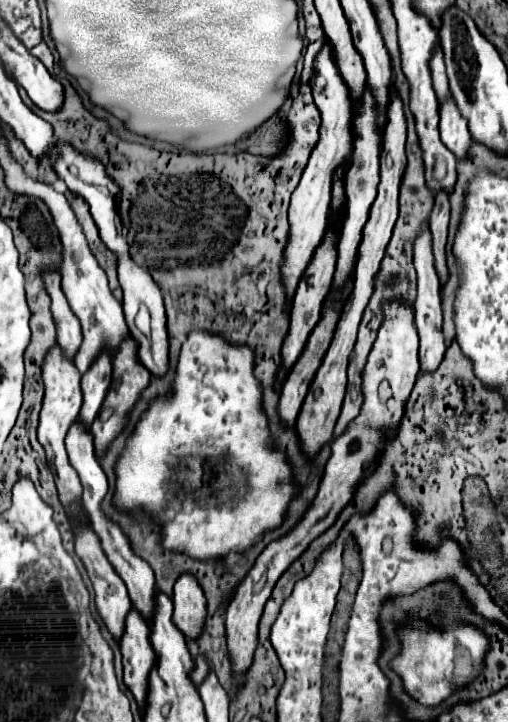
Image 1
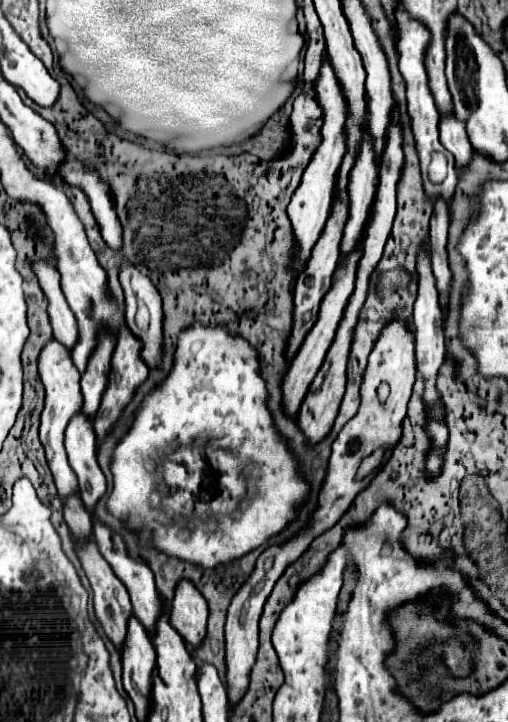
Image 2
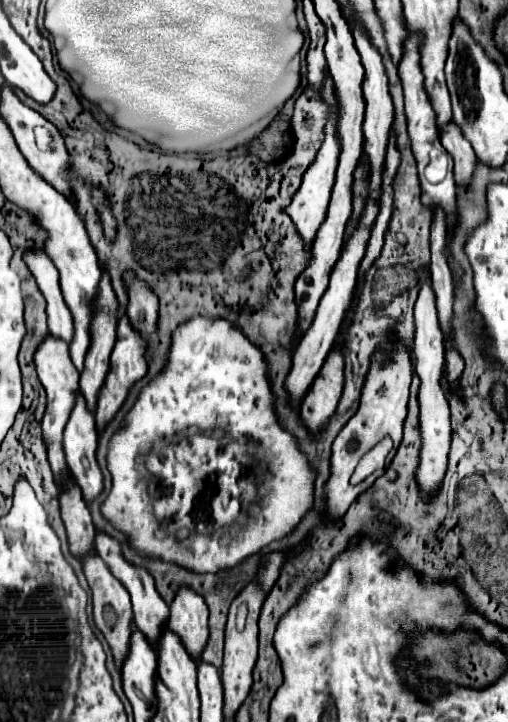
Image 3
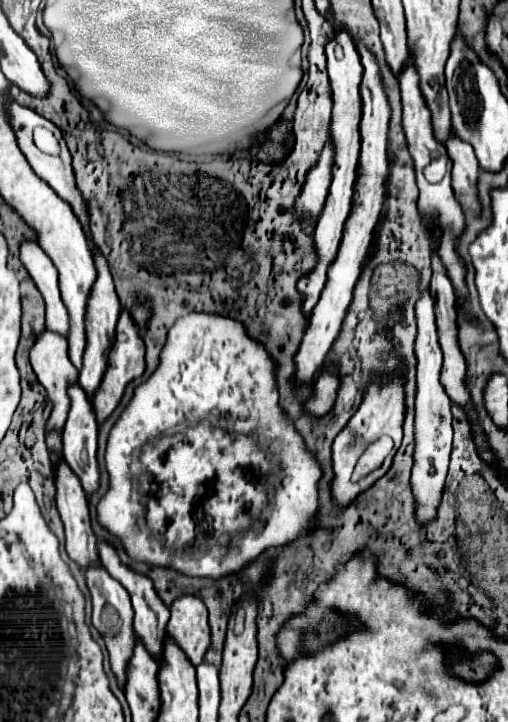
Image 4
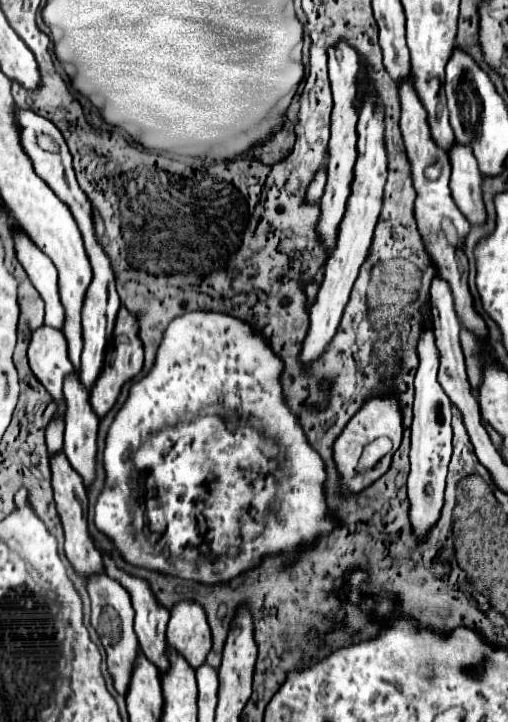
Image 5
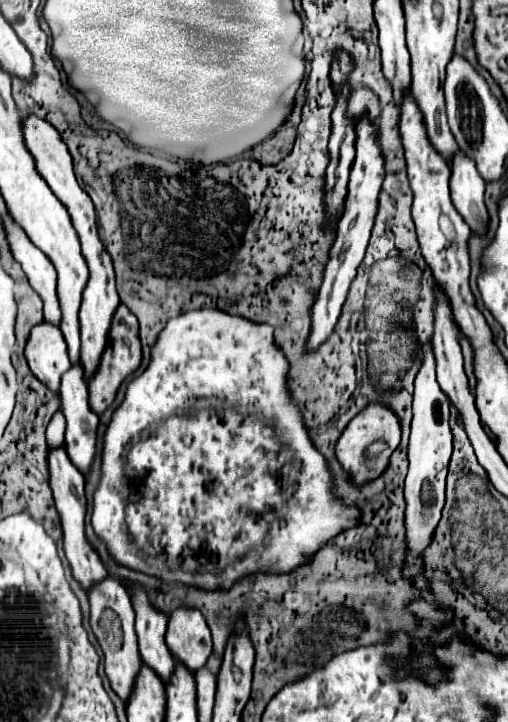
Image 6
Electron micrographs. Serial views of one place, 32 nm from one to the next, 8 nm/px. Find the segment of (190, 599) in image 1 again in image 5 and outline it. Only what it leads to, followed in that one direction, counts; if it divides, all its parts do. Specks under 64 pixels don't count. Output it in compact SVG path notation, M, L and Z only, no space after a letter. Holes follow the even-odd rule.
M180 602L170 612L166 642L174 648L194 670L206 662L212 648L210 628L202 606Z

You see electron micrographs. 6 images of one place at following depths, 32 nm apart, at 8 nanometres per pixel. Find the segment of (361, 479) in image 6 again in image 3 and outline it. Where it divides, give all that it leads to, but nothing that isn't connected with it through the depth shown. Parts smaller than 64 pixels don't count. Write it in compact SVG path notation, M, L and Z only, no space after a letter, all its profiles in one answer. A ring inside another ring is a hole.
M386 344L386 346L382 348L382 352L378 352L378 354L372 358L372 368L370 368L368 378L366 378L366 384L364 384L364 388L362 388L362 402L360 402L360 408L358 408L358 412L348 420L348 424L340 430L340 434L336 436L336 440L334 440L334 444L332 444L332 458L330 458L332 476L330 476L328 484L326 484L326 498L328 498L328 514L326 514L326 516L328 516L328 518L334 518L334 520L340 518L340 516L348 510L348 506L356 500L356 496L362 494L362 492L366 492L366 490L372 486L372 482L374 482L376 478L380 478L380 476L386 472L388 464L392 462L390 456L396 452L396 448L400 446L400 440L402 440L402 424L404 424L404 418L406 418L406 404L408 404L410 380L412 380L412 356L410 356L410 352L408 352L406 346L402 346L402 344L388 346L388 344ZM384 436L390 436L392 442L394 442L394 450L392 450L390 456L386 458L386 466L384 466L382 470L376 470L376 472L370 474L368 478L364 478L360 484L350 484L350 476L354 474L354 468L356 468L358 460L360 460L376 442L380 442Z

